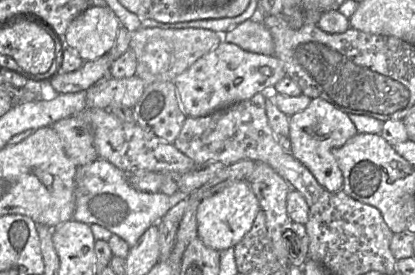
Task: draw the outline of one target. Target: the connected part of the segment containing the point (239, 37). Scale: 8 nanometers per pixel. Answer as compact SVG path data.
M258 18L246 20L226 32L224 40L253 53L272 56L275 52L272 35Z

